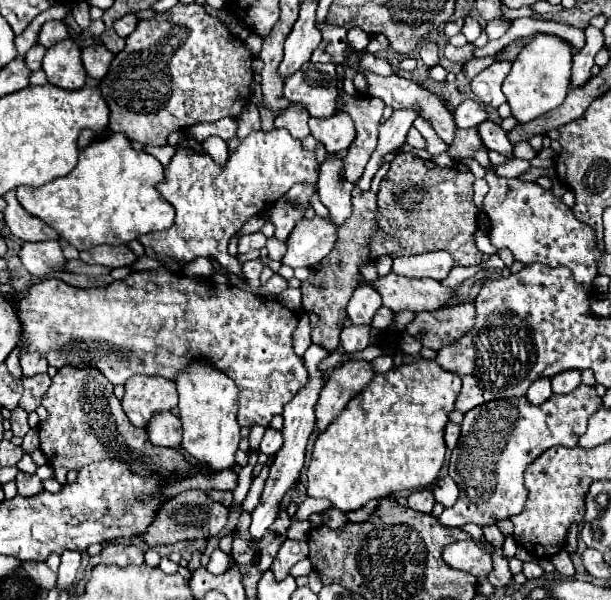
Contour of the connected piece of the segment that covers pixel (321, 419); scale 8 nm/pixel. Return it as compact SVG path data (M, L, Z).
M349 360L341 368L335 368L323 386L323 392L319 394L315 416L317 416L317 428L319 432L325 430L327 424L335 420L335 416L341 414L341 410L347 406L347 402L357 396L375 376L371 362L365 360Z

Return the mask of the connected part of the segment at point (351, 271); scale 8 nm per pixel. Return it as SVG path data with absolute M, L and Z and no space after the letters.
M371 190L353 196L353 212L349 220L345 220L343 226L339 226L339 240L335 248L329 252L329 256L325 256L319 264L311 268L309 278L303 280L301 284L303 310L311 320L311 342L325 348L329 354L335 352L339 346L339 334L347 318L345 306L353 290L359 286L359 278L361 278L359 264L371 262L367 240L375 232L375 212L377 212L377 204L375 204L375 194Z

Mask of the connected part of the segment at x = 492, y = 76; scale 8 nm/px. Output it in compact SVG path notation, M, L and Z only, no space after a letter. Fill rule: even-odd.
M499 60L495 64L491 64L489 68L485 68L481 74L477 74L471 80L471 90L473 94L487 106L499 108L505 102L505 94L501 92L501 84L505 80L505 76L511 70L511 62L507 60Z

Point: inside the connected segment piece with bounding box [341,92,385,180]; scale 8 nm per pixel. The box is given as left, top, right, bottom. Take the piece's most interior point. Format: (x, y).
(366, 112)

